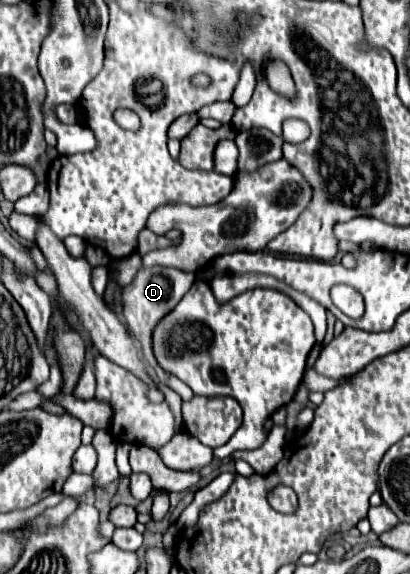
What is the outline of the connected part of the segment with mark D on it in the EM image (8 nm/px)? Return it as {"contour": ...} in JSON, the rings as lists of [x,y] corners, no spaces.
{"contour":[[[142,268],[136,276],[136,280],[126,286],[122,290],[122,302],[124,302],[124,310],[122,310],[122,316],[124,316],[124,322],[128,324],[128,330],[140,340],[142,348],[144,348],[144,358],[146,362],[156,370],[158,378],[168,384],[170,388],[174,388],[182,400],[188,400],[192,398],[192,390],[188,390],[188,386],[182,382],[182,380],[176,380],[176,376],[172,376],[170,372],[164,372],[160,370],[160,364],[156,364],[156,358],[154,358],[154,352],[152,352],[152,332],[156,328],[156,324],[168,314],[172,312],[172,308],[176,308],[176,304],[184,298],[184,294],[192,288],[196,280],[196,274],[192,272],[182,272],[182,270],[176,270],[176,268]]]}

